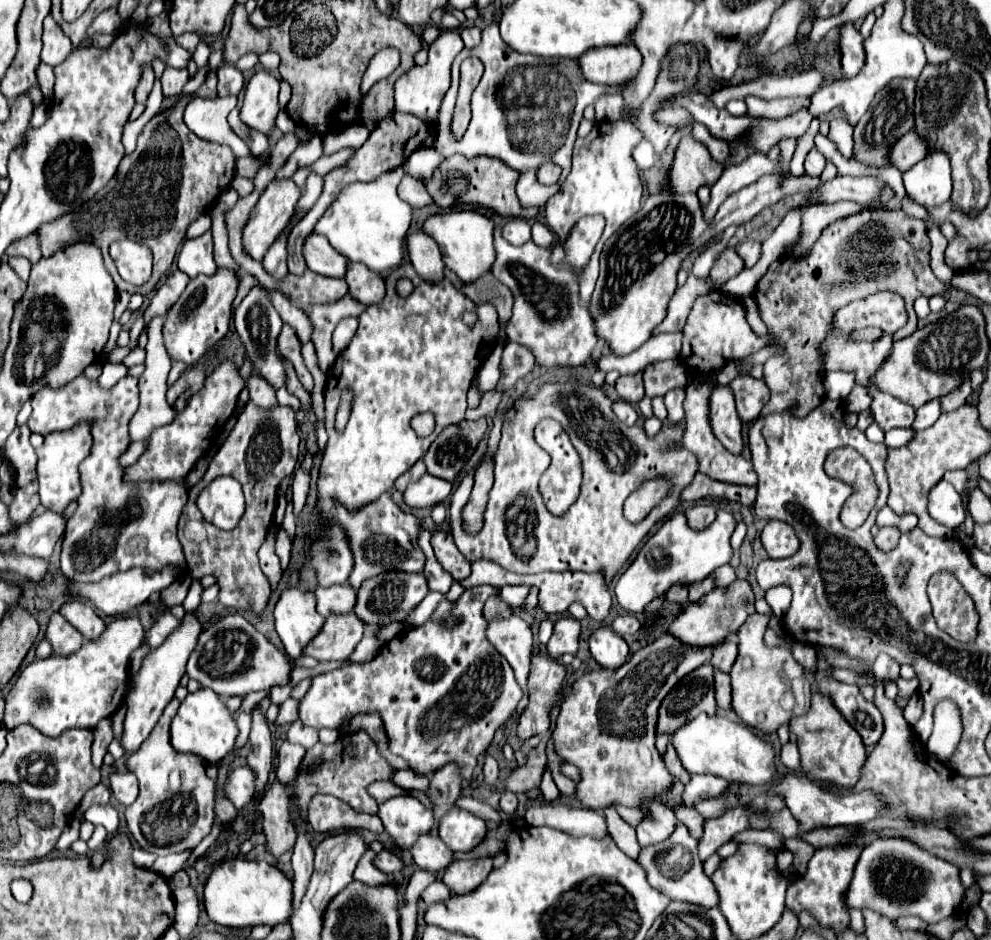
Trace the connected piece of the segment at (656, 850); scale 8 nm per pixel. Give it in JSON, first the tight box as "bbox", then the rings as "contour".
{"bbox":[635,822,719,908],"contour":[[[677,822],[677,828],[669,836],[669,840],[661,844],[651,844],[649,848],[641,848],[635,862],[641,864],[641,868],[645,870],[649,884],[659,892],[671,896],[673,900],[685,900],[705,908],[717,906],[719,896],[713,882],[703,872],[703,864],[697,856],[697,840],[689,836],[689,830],[683,822]]]}

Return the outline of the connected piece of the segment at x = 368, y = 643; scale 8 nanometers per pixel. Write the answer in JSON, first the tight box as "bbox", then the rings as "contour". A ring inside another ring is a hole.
{"bbox":[347,634,379,664],"contour":[[[365,634],[363,636],[363,640],[357,644],[357,648],[355,648],[355,652],[347,658],[351,664],[353,662],[369,662],[369,660],[373,660],[375,656],[377,656],[377,652],[379,652],[379,642],[375,640],[375,636],[373,634]]]}

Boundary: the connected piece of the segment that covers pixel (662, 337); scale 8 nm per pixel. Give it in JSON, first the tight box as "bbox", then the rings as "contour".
{"bbox":[599,332,681,374],"contour":[[[681,332],[675,334],[659,334],[651,338],[647,344],[643,344],[639,350],[627,354],[627,356],[607,356],[599,360],[599,370],[619,370],[619,374],[633,374],[637,370],[643,370],[651,362],[659,360],[673,360],[679,356],[681,350]]]}

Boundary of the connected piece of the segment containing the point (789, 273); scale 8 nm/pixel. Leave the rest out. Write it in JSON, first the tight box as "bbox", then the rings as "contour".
{"bbox":[755,208,951,416],"contour":[[[899,208],[873,210],[873,216],[871,212],[857,212],[837,220],[821,232],[807,256],[797,260],[781,256],[769,266],[765,278],[761,278],[755,288],[755,300],[761,318],[773,336],[771,346],[781,346],[783,350],[765,362],[763,378],[771,388],[771,400],[761,410],[761,416],[783,412],[785,408],[793,408],[793,404],[797,404],[793,416],[805,416],[805,412],[811,412],[821,404],[825,396],[825,370],[819,358],[819,344],[829,332],[835,310],[881,290],[901,294],[907,304],[909,322],[895,332],[895,340],[903,340],[917,330],[917,314],[913,310],[915,298],[945,294],[951,290],[949,284],[941,284],[931,272],[925,222],[907,216]]]}

